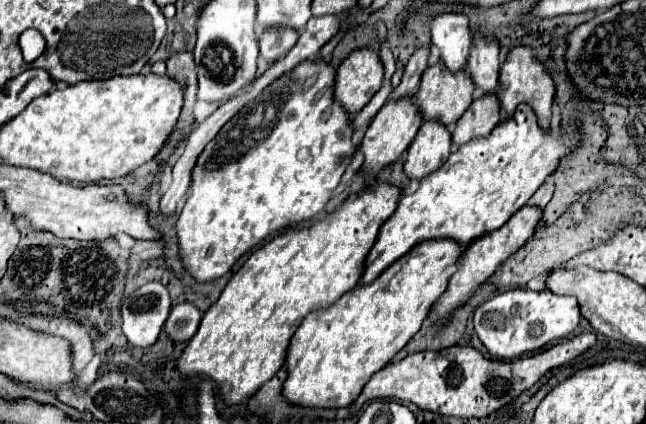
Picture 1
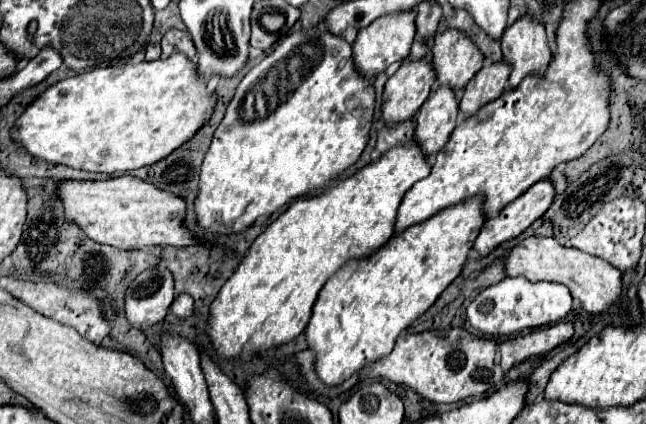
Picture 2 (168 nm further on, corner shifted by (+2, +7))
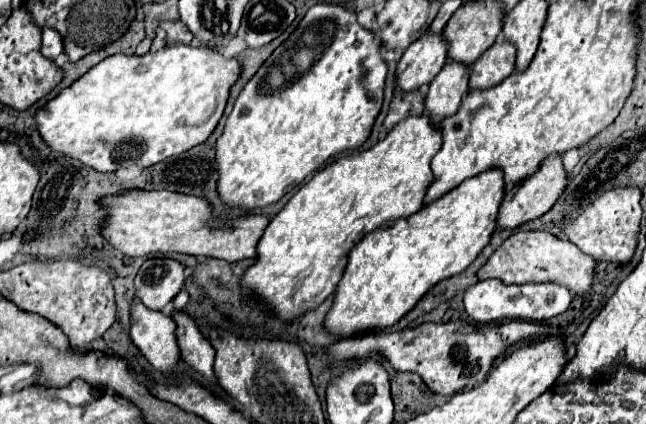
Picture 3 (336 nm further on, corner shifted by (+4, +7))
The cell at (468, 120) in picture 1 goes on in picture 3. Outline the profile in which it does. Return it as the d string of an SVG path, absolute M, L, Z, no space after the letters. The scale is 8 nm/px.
M507 40L495 42L491 48L487 48L471 66L469 88L483 90L505 80L515 70L515 52L517 48Z

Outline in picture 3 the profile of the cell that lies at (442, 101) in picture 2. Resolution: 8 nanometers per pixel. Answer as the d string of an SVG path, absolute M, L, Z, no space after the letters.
M447 62L443 70L431 82L425 112L431 116L433 124L441 124L449 114L455 114L463 94L469 90L469 68L465 64Z

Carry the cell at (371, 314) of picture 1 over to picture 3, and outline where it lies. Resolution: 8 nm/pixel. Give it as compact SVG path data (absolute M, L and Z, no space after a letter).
M493 168L493 172L481 172L481 176L473 176L465 180L465 184L457 186L453 192L447 192L435 202L425 204L413 216L395 220L391 226L381 226L367 234L349 254L349 264L341 282L337 284L335 302L325 318L325 326L333 334L351 336L363 330L381 330L393 326L399 318L403 318L421 298L433 288L437 282L451 278L463 272L477 254L489 244L491 234L497 226L497 212L503 200L505 182L501 180L501 172Z

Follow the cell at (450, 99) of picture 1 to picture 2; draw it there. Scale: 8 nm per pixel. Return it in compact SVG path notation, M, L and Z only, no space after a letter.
M445 30L435 36L431 66L437 74L437 86L449 86L459 94L467 82L483 68L483 54L459 30Z

